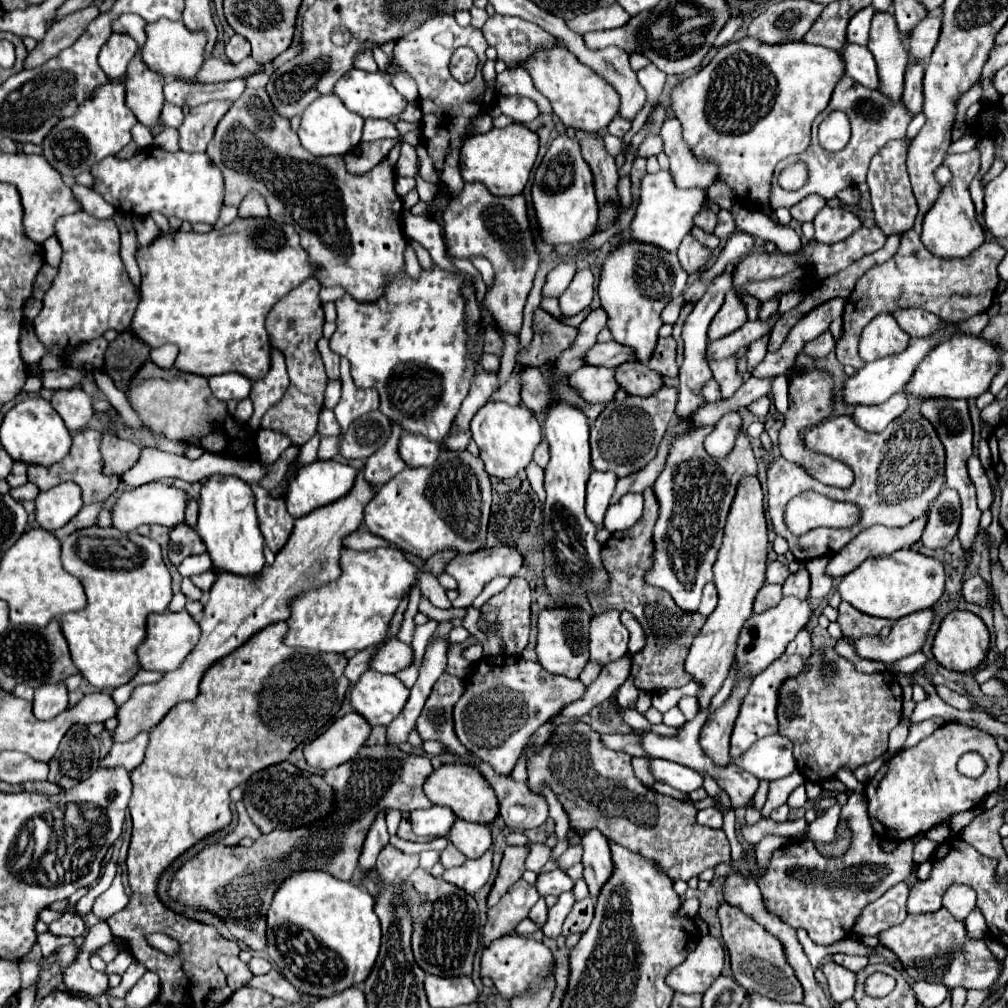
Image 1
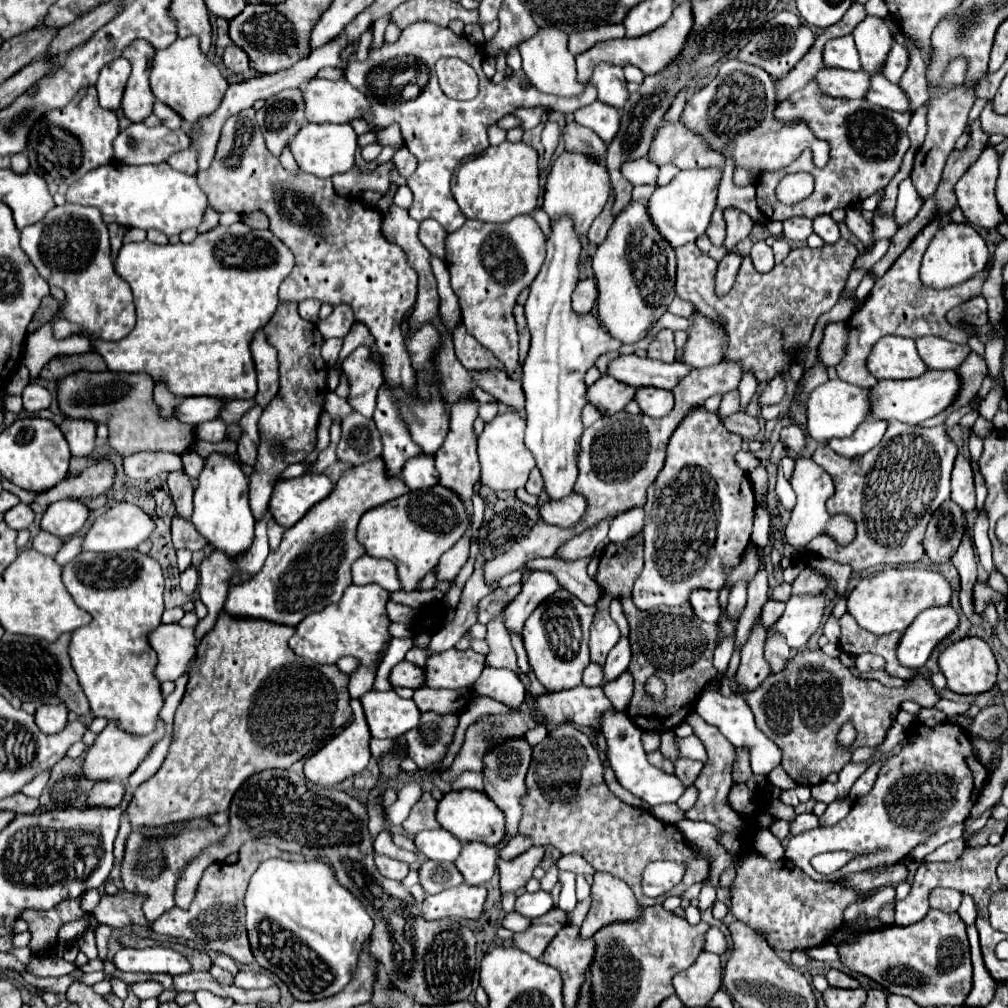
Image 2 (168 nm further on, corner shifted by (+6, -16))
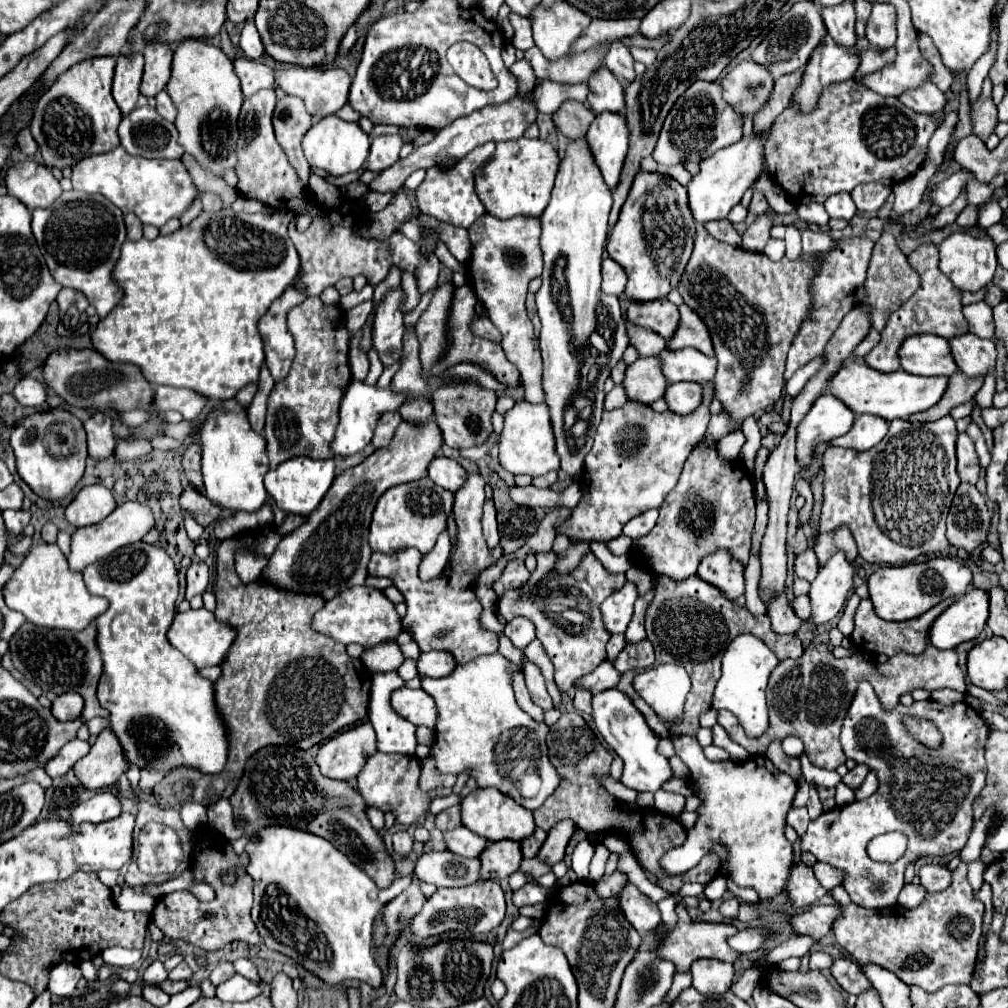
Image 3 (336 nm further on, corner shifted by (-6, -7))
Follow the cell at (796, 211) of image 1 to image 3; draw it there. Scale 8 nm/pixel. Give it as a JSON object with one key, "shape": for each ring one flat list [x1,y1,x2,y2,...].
{"shape":[[803,203,797,207,797,215,807,223,817,223,817,225,827,225,829,221,829,215,821,203]]}

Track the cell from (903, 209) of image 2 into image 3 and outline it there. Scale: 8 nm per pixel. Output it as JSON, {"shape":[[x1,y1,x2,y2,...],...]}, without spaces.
{"shape":[[961,167,961,169,955,171,949,179,945,179,945,181,941,181,941,183,937,183,937,185,933,187,931,203,937,203,937,205,941,205,941,207,951,205,951,203,963,193,963,187,965,187,971,179,975,179,973,175,975,175,973,171]]}

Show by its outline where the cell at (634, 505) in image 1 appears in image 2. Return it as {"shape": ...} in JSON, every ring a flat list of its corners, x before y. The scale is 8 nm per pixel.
{"shape":[[643,508,625,510,611,520,609,540,611,542,625,542,625,540,633,538,641,528,643,528]]}

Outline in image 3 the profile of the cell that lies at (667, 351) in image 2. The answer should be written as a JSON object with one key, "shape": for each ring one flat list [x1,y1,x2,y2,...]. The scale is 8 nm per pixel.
{"shape":[[665,297,663,299,653,299,653,301,633,301,629,299,627,303,627,315,633,319,633,323,641,327,649,327,651,331,657,331,661,337,669,339,677,327,677,307,669,303]]}

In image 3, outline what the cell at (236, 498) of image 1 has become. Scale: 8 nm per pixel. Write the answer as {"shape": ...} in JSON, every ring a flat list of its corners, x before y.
{"shape":[[223,401,221,409,209,413,199,429,203,447,203,481,205,497,209,497,219,507,229,507,233,511,257,511,267,499,263,477,269,471,267,441,263,435,253,431,247,419,247,411,235,401]]}

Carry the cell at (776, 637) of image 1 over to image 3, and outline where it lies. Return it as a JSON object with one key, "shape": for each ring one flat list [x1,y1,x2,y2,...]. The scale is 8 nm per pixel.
{"shape":[[837,551,821,569,817,579,811,583,811,603,813,603,813,625,829,623,845,605,849,589,853,587,855,569,847,561,843,551]]}

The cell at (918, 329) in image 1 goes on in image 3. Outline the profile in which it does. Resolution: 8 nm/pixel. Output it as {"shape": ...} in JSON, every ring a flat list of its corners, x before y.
{"shape":[[965,333,957,339,949,341,955,363,969,377,985,377,995,371,997,363,997,347,989,339,981,339,973,333]]}

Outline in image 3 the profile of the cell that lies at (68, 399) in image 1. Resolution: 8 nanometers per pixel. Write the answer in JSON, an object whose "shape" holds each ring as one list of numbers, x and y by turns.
{"shape":[[95,413,85,421,87,443,89,443,89,457,103,461,113,455,115,451,115,437,111,431,113,419,105,413]]}

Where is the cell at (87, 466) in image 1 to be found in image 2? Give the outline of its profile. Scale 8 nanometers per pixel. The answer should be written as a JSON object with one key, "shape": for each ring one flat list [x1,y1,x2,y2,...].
{"shape":[[3,480,3,488,5,488,5,490,9,490,9,492,13,492,15,496,19,496,19,500,21,500,21,502,25,502,25,504,33,504,33,502,35,502,35,498,39,496,37,492,23,490,23,488,19,488,19,486,15,486,15,484,11,484,11,482,7,482,7,480]]}

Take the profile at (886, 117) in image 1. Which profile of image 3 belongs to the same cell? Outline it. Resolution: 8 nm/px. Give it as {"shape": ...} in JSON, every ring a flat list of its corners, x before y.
{"shape":[[853,79,845,83,837,83,837,87,829,87,825,95,821,95,821,103,813,115,797,115,791,107,785,109,773,125,769,135,769,143,765,145,765,157,771,179,781,183,783,191,791,201,817,201,823,203,833,193,853,191,859,183,883,183,897,185,909,175,913,175,925,161,927,143,935,129,939,127,937,119,931,115,921,115,905,107,897,97,883,97,863,85,857,87]]}

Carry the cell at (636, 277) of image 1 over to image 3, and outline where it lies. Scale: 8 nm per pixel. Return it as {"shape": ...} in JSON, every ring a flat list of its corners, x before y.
{"shape":[[639,171,635,175,627,201,621,207,619,221,607,239,609,257,615,259,619,265,623,265,627,271,627,277,629,277,625,295,629,299,637,299,637,301,653,301,653,299,665,297,671,289,675,289,685,271,685,265,691,257,693,237,695,237,695,219,689,209,687,189,681,183,677,183,673,177,669,177,661,171,655,171,655,173]]}

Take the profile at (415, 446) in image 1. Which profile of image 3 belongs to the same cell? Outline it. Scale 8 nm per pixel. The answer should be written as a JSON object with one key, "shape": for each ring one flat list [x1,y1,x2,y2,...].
{"shape":[[435,457,429,465,429,479,433,479,433,483,439,487,455,493,467,481,467,471,455,459]]}

